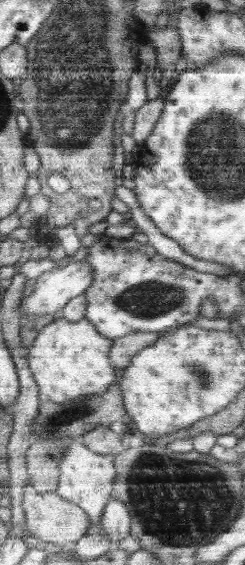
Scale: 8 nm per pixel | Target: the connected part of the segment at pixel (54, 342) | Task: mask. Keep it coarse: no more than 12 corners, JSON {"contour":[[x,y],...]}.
{"contour":[[85,318],[45,327],[29,349],[58,404],[106,393],[112,338]]}

